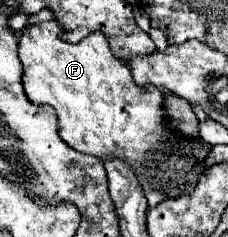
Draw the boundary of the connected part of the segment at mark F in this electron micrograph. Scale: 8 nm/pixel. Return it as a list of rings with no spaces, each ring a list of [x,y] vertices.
[[[55,21],[39,23],[23,29],[19,41],[19,59],[23,63],[23,89],[31,103],[51,105],[59,117],[59,135],[75,151],[93,155],[101,161],[121,159],[135,169],[139,185],[147,197],[149,207],[159,205],[169,197],[191,193],[201,177],[201,163],[205,163],[211,145],[201,139],[187,139],[179,131],[167,127],[167,115],[163,107],[163,91],[155,87],[139,87],[133,83],[129,67],[111,57],[107,39],[103,33],[93,33],[79,43],[67,43],[59,39],[59,25]]]

